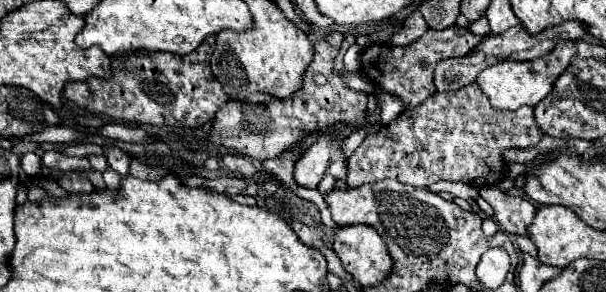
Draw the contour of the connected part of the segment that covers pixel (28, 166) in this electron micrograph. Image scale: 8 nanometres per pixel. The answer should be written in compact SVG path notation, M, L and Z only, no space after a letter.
M35 153L23 155L23 159L21 159L21 169L25 171L25 175L35 177L35 175L41 171L41 159L39 159L39 155L35 155Z

